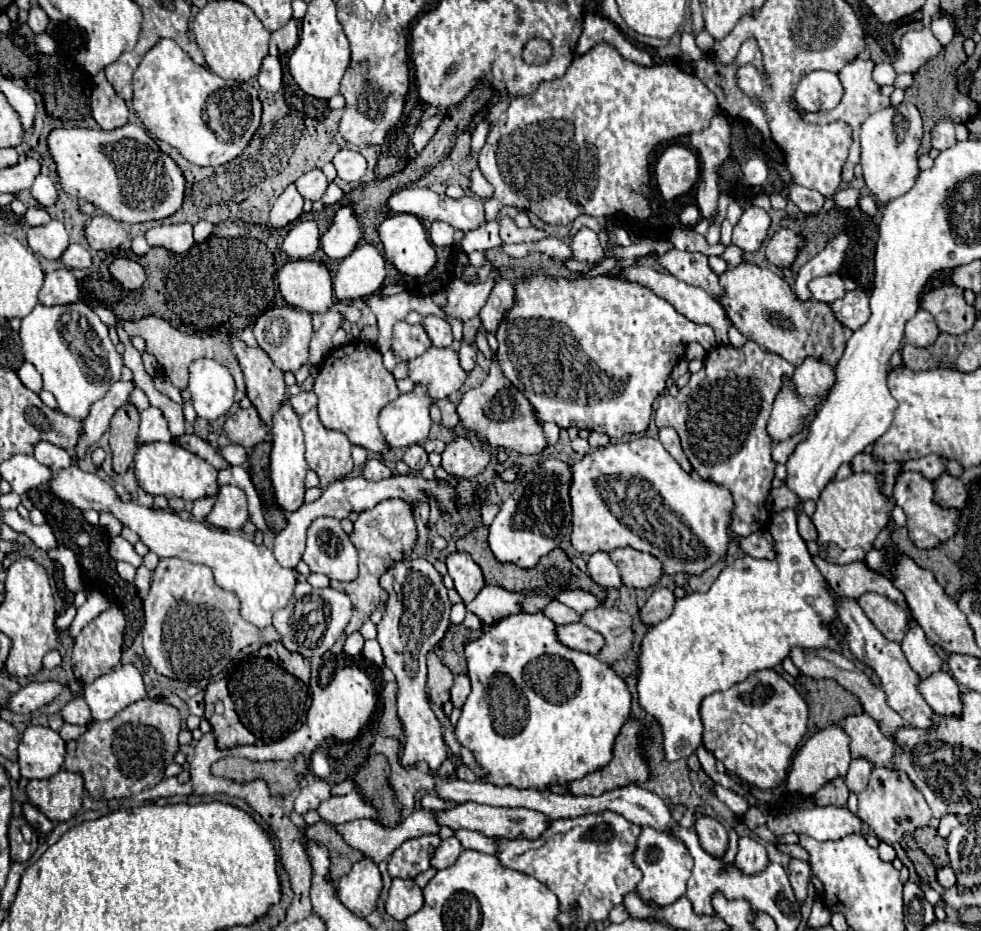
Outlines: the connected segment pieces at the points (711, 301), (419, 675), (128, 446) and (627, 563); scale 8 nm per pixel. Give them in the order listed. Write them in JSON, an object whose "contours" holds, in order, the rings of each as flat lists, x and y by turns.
{"contours":[[[636,264,636,266,628,266,628,268,622,268,620,274,618,274,618,278,628,280,628,282,636,282,636,284,652,290,656,296,660,296,660,298,664,298,666,302,670,302,670,304,672,304,680,314,684,314,688,320,692,320,692,322,696,322,696,324,708,324,708,326,712,326,712,330,716,332,718,344,728,344,730,320,728,320,728,316,726,316,726,310,724,310,724,306,722,306,716,298,712,298,710,294,706,294,702,288,690,286,690,284,686,284,686,282,680,282,680,280,676,280,672,274,668,274,668,272,658,272,658,270,654,270,654,268,642,268,642,266,638,266,638,264]],[[404,558,400,562,394,562,380,576,380,586,386,590,388,600,386,600,384,616,376,624,376,630,378,630,376,640,382,648,384,666,394,672,396,682,398,682,398,718,402,722,404,738,406,738,400,762,404,766,414,766,416,762,426,762,430,766,430,770,438,770,440,764,450,756,450,750,444,742,444,728,442,728,440,720,436,718,436,714,432,712,430,702,428,702,428,694,426,694,426,654,442,640,444,632,448,630,448,624,450,624,448,616,450,616,452,602,448,598,448,590,442,582,442,576,426,558]],[[132,404,122,406,110,422,112,466,116,474,124,474,134,462,132,458,138,446,138,422,140,414]],[[616,548,610,552,610,558,618,566,626,586,650,588,662,576,660,562,652,554,636,552,634,548]]]}

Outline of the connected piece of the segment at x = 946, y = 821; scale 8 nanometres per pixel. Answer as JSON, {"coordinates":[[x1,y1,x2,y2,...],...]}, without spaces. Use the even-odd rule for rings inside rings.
{"coordinates":[[948,814,948,816,944,816,944,818,940,820,938,834,940,834,942,838,946,838,946,836,948,836,948,832,950,832,950,830,952,830,956,824,960,824,960,822,958,822,958,818,956,818,954,814]]}

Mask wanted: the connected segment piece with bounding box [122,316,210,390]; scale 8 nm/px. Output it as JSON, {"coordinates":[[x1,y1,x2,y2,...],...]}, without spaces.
{"coordinates":[[146,316,142,320,134,320,134,322,122,322,124,330,128,332,128,336,140,336,146,342,146,352,152,354,158,364,162,366,162,372,170,378,170,382,178,388,184,390,188,384,188,366,198,360,198,358,206,358,208,356,208,344,204,338,198,336,186,336,182,332,178,332,176,328,172,328,166,320,158,318,158,316]]}

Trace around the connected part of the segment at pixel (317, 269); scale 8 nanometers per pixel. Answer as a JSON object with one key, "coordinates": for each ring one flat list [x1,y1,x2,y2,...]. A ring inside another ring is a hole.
{"coordinates":[[290,260,278,270,278,288,284,300,304,312,326,312,334,302,330,272,314,260]]}

